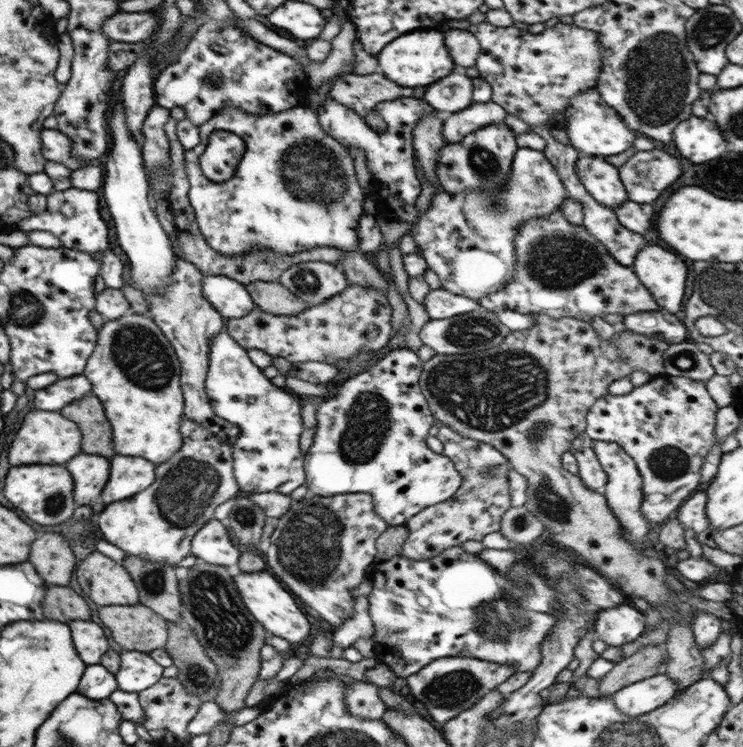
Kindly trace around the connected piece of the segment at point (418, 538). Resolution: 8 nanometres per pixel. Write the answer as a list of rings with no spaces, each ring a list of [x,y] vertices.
[[[447,425],[439,426],[437,437],[443,444],[443,455],[455,464],[461,485],[448,500],[426,507],[406,521],[409,537],[400,555],[410,560],[432,558],[446,548],[462,546],[466,540],[481,541],[486,534],[499,530],[502,515],[511,507],[508,475],[512,468],[508,459],[491,444],[464,438]]]

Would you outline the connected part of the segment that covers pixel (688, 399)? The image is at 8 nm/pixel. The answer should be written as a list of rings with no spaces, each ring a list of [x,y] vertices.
[[[663,373],[624,396],[606,393],[588,411],[585,433],[594,441],[621,445],[635,460],[643,480],[641,511],[652,530],[671,518],[701,483],[702,463],[714,447],[718,409],[704,381]]]

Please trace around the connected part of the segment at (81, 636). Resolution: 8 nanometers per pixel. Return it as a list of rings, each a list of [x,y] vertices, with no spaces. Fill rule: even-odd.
[[[84,620],[70,622],[70,630],[72,630],[74,646],[76,646],[80,658],[86,664],[98,664],[100,656],[108,650],[104,630],[98,624],[84,622]]]

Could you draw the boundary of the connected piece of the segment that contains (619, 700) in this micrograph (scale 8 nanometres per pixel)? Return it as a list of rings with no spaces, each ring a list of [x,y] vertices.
[[[661,671],[641,682],[622,688],[612,696],[612,702],[625,715],[635,717],[667,704],[676,695],[676,691],[676,682],[672,682],[666,673]]]

